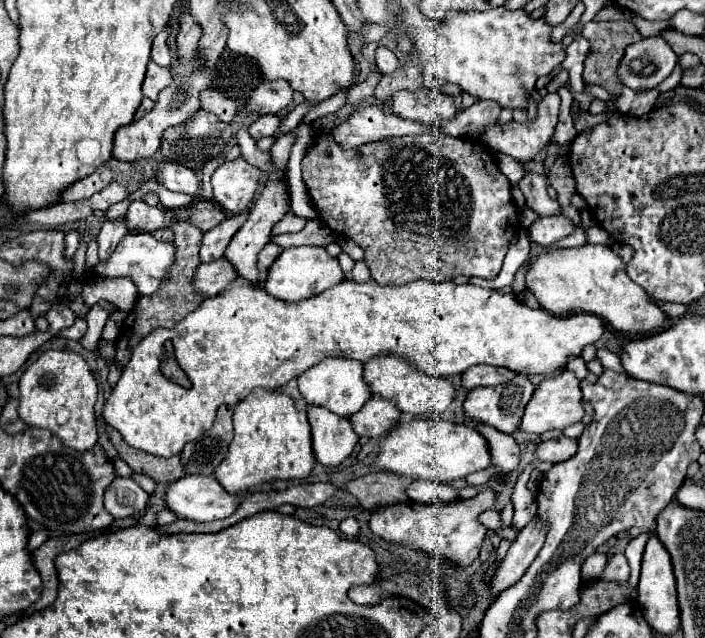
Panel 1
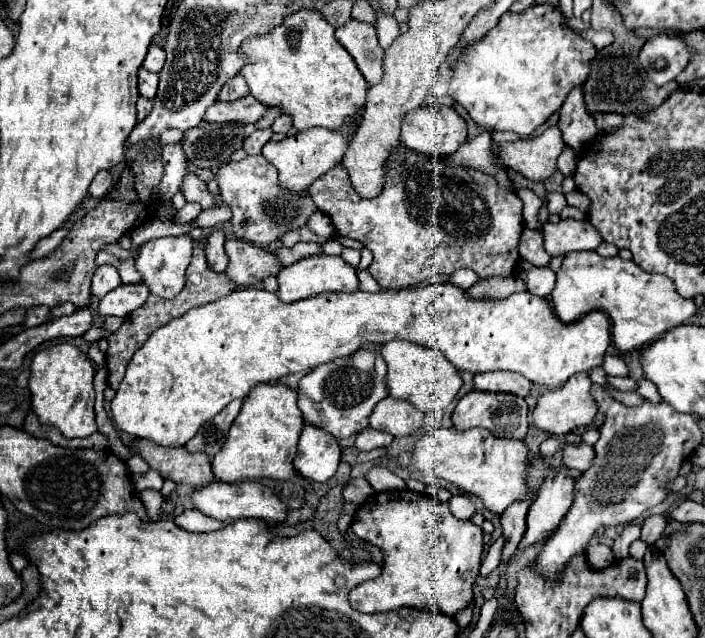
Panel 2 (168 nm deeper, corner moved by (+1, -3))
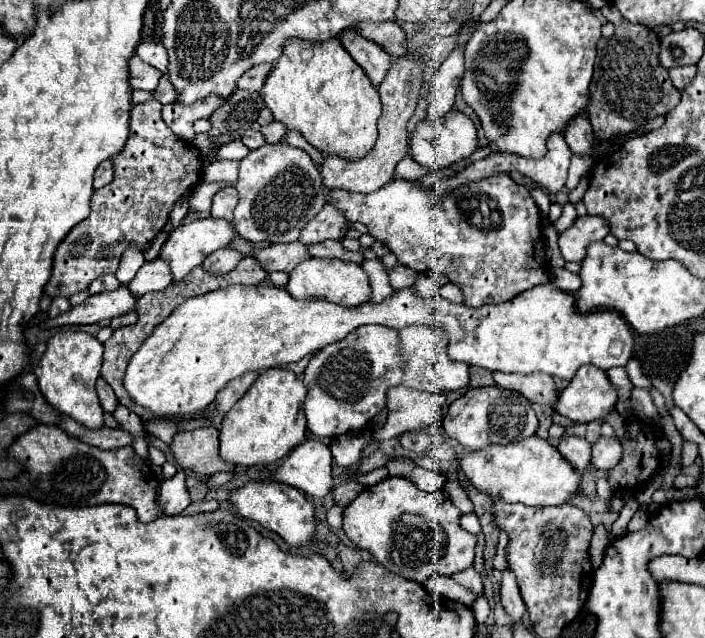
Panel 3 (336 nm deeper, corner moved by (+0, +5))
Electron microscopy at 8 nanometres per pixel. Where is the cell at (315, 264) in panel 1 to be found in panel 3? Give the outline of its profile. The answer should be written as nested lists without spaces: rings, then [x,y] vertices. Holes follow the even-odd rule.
[[[307,258],[301,264],[297,264],[297,268],[293,268],[293,272],[289,274],[287,292],[293,298],[317,296],[317,298],[327,298],[341,306],[359,306],[369,300],[371,288],[361,264],[353,264],[345,260],[341,262],[337,258]]]

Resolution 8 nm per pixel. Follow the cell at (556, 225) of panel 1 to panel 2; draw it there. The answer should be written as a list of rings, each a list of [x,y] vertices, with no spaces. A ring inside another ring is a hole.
[[[560,220],[558,224],[544,224],[544,246],[546,252],[550,256],[566,256],[568,252],[574,250],[596,250],[602,244],[602,236],[600,232],[596,232],[596,228],[592,228],[592,224],[588,220]]]

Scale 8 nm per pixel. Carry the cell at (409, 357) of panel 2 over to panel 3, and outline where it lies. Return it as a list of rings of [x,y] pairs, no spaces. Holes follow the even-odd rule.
[[[407,326],[399,330],[399,348],[405,362],[403,370],[403,386],[413,390],[423,390],[431,394],[447,394],[469,384],[469,364],[449,360],[447,356],[447,340],[441,328],[425,328],[425,326]]]

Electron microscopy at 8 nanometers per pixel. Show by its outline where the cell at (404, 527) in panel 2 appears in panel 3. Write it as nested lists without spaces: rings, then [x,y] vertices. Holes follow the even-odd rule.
[[[389,476],[375,486],[367,486],[343,512],[343,532],[349,540],[353,540],[359,548],[369,550],[379,564],[383,564],[389,572],[413,580],[417,584],[425,584],[435,574],[453,576],[473,566],[477,536],[463,530],[459,524],[461,512],[453,506],[449,494],[445,492],[423,492],[411,480]]]

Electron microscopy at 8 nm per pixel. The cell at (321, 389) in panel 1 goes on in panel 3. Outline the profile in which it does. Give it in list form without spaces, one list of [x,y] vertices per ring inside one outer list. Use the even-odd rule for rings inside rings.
[[[359,326],[339,344],[331,344],[317,352],[305,368],[303,382],[307,386],[307,398],[303,402],[307,430],[315,436],[339,436],[345,432],[353,432],[365,428],[371,418],[385,408],[385,394],[391,386],[399,386],[403,382],[403,368],[401,368],[401,350],[397,340],[395,328],[385,326]]]

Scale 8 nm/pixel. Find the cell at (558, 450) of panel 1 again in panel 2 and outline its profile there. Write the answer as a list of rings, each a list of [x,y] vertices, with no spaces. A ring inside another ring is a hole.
[[[584,442],[564,446],[564,464],[568,468],[586,472],[592,466],[592,460],[594,460],[594,446],[588,446]]]

